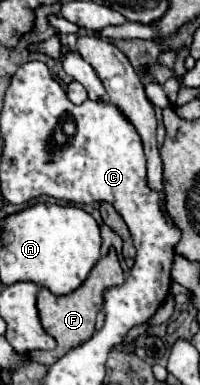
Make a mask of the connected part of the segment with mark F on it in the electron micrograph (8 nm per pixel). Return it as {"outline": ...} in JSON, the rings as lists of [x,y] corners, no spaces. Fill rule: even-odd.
{"outline":[[[110,249],[106,257],[100,257],[100,261],[94,265],[94,269],[90,271],[88,279],[72,293],[68,295],[52,295],[46,287],[40,289],[38,293],[38,313],[42,319],[42,327],[46,329],[48,335],[52,335],[56,339],[56,349],[50,351],[52,357],[44,357],[42,351],[32,355],[32,361],[44,363],[44,365],[52,365],[56,359],[64,357],[70,349],[78,347],[80,343],[88,341],[94,335],[94,321],[96,321],[96,313],[102,309],[102,293],[104,289],[112,287],[112,285],[122,285],[124,283],[124,273],[120,267],[120,261],[116,257],[116,251]]]}

